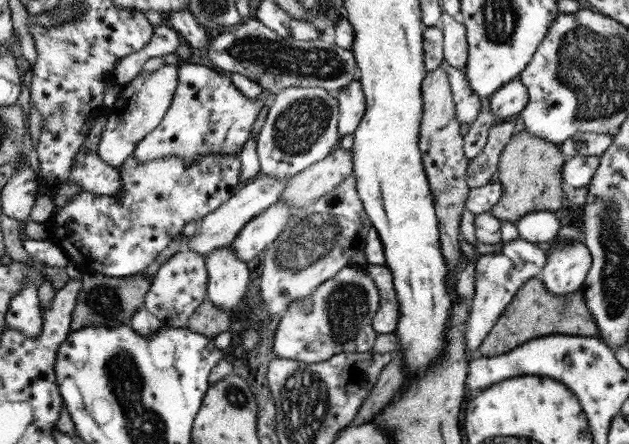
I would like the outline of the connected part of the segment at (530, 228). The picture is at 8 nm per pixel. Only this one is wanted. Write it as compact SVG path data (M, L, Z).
M534 211L516 222L519 238L547 247L560 230L560 221L550 211Z

